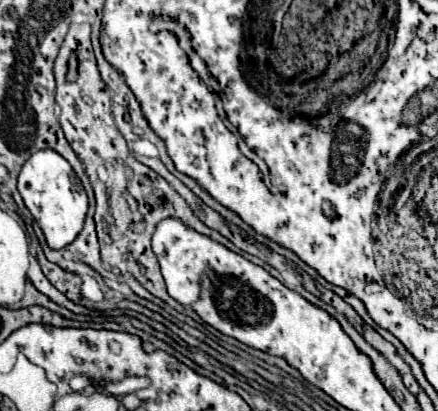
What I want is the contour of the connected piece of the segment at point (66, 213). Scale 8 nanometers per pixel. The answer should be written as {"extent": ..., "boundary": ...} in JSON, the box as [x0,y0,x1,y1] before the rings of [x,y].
{"extent":[18,149,88,249],"boundary":[[[52,149],[36,151],[24,163],[24,167],[18,175],[18,191],[24,199],[24,205],[28,207],[28,211],[40,225],[40,229],[44,231],[46,243],[52,249],[62,249],[78,237],[78,233],[84,225],[86,211],[88,211],[88,195],[86,195],[84,187],[78,185],[78,179],[74,175],[70,163],[62,155],[58,155]]]}

